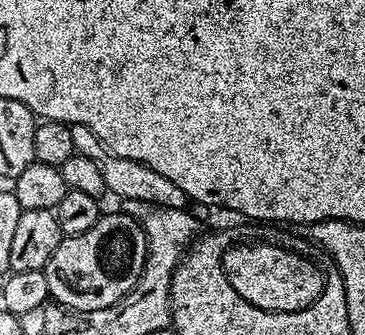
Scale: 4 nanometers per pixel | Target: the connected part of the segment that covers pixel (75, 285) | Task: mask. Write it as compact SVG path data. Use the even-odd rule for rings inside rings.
M119 210L105 211L86 234L63 237L58 250L50 254L50 262L42 269L49 297L65 309L78 312L114 306L114 302L130 294L138 278L142 278L147 253L144 226L135 215Z

